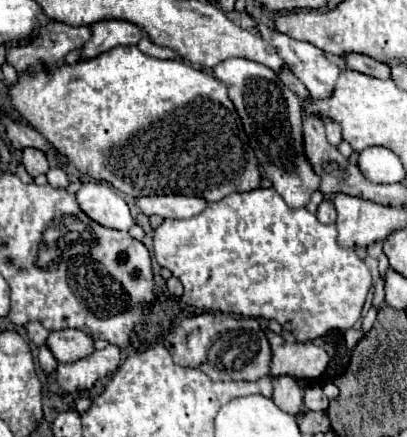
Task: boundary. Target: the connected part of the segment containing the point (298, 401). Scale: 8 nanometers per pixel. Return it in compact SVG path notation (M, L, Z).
M280 376L274 378L274 394L272 394L272 402L276 402L276 406L292 416L300 414L304 410L304 390L296 384L294 378L288 376Z

